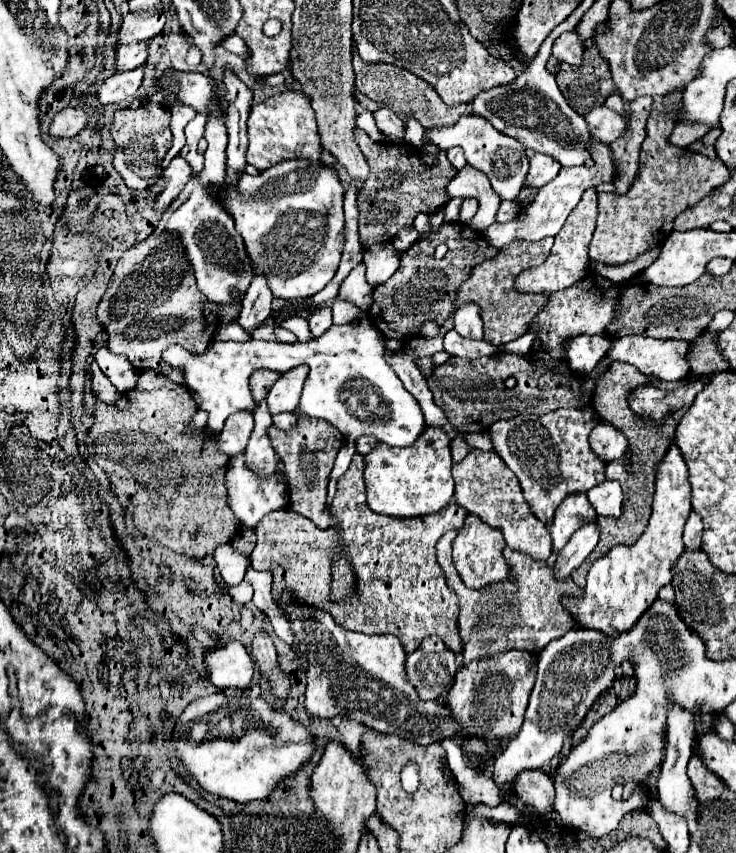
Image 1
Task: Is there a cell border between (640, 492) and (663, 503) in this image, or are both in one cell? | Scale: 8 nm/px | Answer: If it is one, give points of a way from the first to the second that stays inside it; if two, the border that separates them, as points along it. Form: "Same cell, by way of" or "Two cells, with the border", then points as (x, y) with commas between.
Two cells, with the border (625, 546), (635, 544), (648, 525), (654, 497), (656, 464), (662, 460), (663, 455), (666, 454), (666, 450), (670, 446)

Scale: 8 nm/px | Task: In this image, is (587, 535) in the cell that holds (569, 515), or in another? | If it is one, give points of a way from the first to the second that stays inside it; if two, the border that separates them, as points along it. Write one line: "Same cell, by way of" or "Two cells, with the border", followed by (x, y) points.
Two cells, with the border (558, 553), (568, 543), (568, 540), (570, 540), (576, 530), (582, 528), (584, 524), (597, 521)

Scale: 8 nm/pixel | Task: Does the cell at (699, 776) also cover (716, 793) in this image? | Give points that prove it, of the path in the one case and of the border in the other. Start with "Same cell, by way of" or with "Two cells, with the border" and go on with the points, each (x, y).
Same cell, by way of (704, 789)

